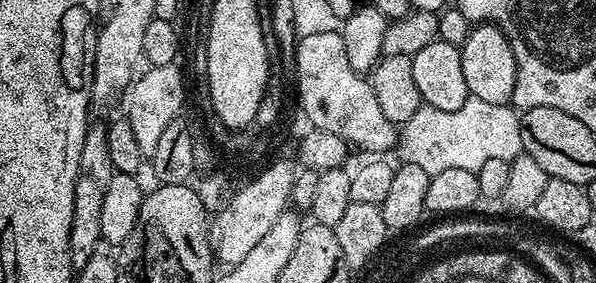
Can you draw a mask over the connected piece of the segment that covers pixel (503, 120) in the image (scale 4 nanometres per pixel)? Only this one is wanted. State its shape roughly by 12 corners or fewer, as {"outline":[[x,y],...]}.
{"outline":[[421,105],[397,139],[429,177],[523,153],[519,113]]}

